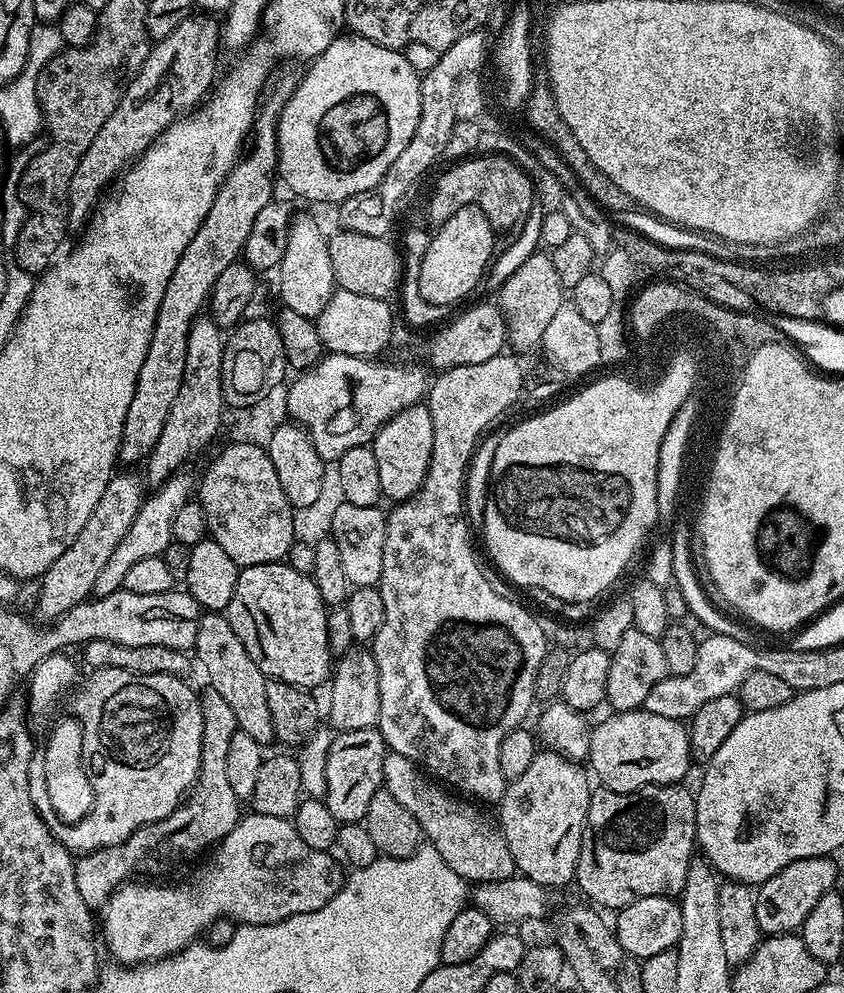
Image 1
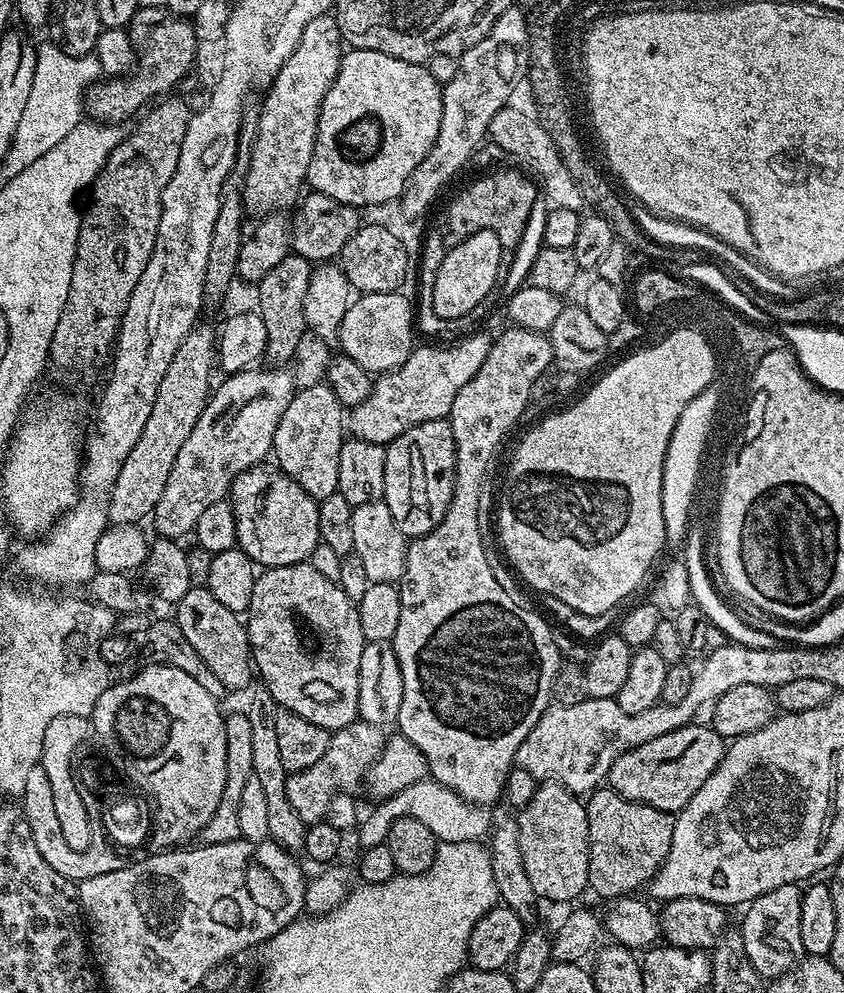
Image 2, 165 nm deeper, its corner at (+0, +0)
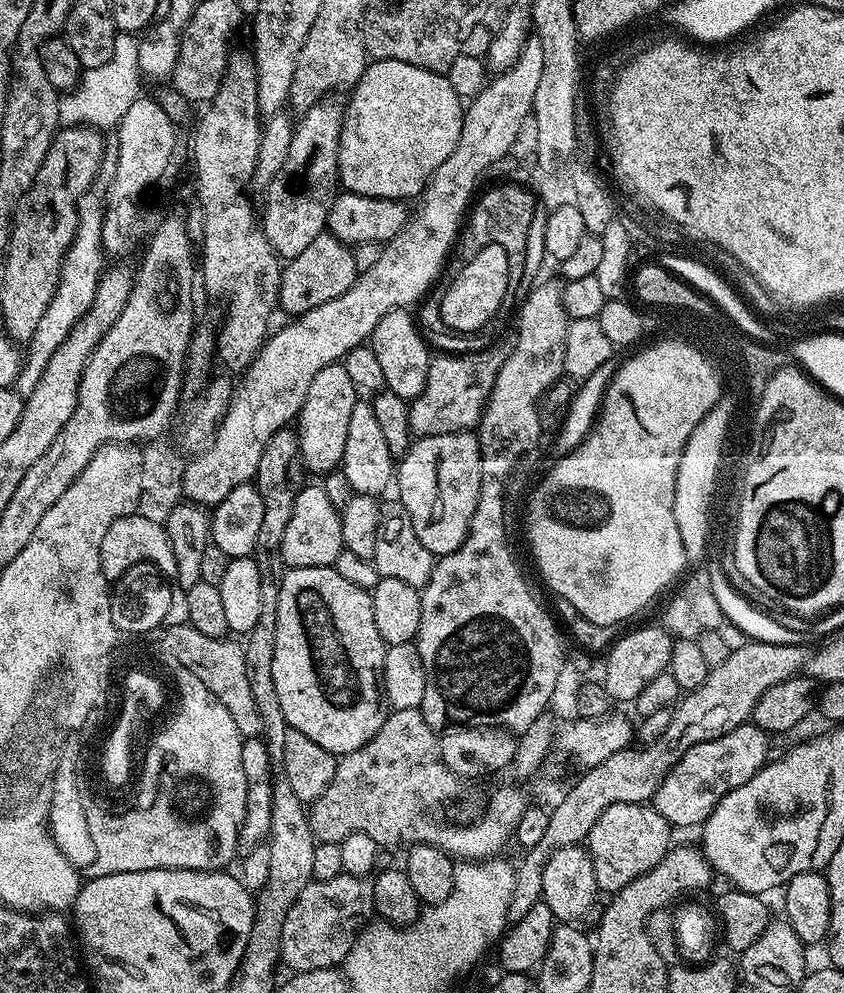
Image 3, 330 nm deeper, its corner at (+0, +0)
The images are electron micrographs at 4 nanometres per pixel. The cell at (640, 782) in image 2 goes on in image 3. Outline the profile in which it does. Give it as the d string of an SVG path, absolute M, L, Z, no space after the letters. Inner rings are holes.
M745 722L725 736L690 746L680 761L668 769L666 778L651 798L651 807L662 814L662 818L666 818L673 829L695 829L703 825L721 798L738 786L750 782L757 770L764 767L770 756L768 740L769 737L762 729L751 722Z

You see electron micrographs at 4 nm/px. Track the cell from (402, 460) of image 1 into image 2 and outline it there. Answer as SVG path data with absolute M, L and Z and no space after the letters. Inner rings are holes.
M448 420L422 422L385 447L386 490L383 502L390 506L398 530L406 538L430 534L442 522L454 494L456 447L454 430Z

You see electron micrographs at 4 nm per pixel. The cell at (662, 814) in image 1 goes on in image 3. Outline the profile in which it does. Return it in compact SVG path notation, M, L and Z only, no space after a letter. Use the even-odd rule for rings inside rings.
M615 804L604 808L602 818L598 818L598 822L594 822L594 830L590 830L587 839L587 843L594 849L596 865L594 878L597 889L601 893L615 894L622 891L625 882L631 880L632 877L646 874L651 868L658 866L660 859L670 850L670 845L673 843L673 841L671 842L672 835L674 835L672 825L668 824L666 818L662 818L662 814L658 814L655 808L648 804Z

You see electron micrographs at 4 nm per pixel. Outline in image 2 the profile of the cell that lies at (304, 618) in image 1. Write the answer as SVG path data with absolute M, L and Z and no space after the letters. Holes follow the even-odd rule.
M305 562L295 564L294 566L278 566L277 568L263 569L254 582L254 594L250 594L250 606L246 613L248 641L252 647L252 663L255 671L258 673L259 683L267 688L283 711L298 714L302 718L306 718L306 722L314 722L314 726L322 726L331 733L338 731L340 728L350 726L358 719L358 666L362 663L362 650L366 641L362 634L362 624L358 622L356 606L357 601L346 598L346 594L340 589L337 581L318 574L318 570L314 570L311 562Z

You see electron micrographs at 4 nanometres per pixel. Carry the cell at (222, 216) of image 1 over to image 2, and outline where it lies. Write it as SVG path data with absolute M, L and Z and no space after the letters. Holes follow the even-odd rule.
M329 14L314 18L302 30L302 38L298 46L294 46L294 54L286 58L282 70L272 79L263 93L264 102L259 103L260 117L258 118L258 134L252 143L250 154L250 166L244 175L244 210L249 217L263 218L273 215L283 205L295 205L301 195L300 187L306 184L310 158L314 152L314 138L318 128L318 114L322 102L326 98L326 90L334 82L334 78L340 69L340 63L344 57L346 45L340 31L335 15Z

